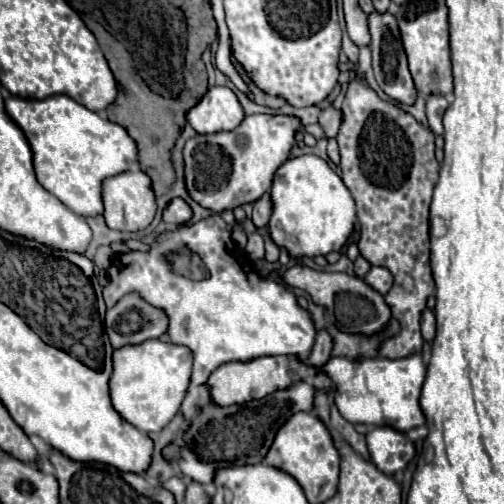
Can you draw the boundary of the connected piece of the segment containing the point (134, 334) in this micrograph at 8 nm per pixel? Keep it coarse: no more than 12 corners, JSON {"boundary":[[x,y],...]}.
{"boundary":[[138,292],[106,312],[112,348],[142,344],[168,330],[166,312]]}

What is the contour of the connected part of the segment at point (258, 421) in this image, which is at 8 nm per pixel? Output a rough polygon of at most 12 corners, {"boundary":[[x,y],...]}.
{"boundary":[[306,380],[260,400],[206,404],[180,432],[184,476],[212,484],[264,464],[282,424],[314,412]]}

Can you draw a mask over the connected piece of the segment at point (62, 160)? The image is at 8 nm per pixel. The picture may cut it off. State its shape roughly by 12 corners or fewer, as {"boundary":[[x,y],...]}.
{"boundary":[[64,94],[10,96],[38,182],[82,218],[138,168],[128,132]]}

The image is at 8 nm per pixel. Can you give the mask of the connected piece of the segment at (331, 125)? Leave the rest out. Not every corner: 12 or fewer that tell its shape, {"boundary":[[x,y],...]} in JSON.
{"boundary":[[332,106],[322,110],[320,126],[326,138],[338,134],[342,112]]}

